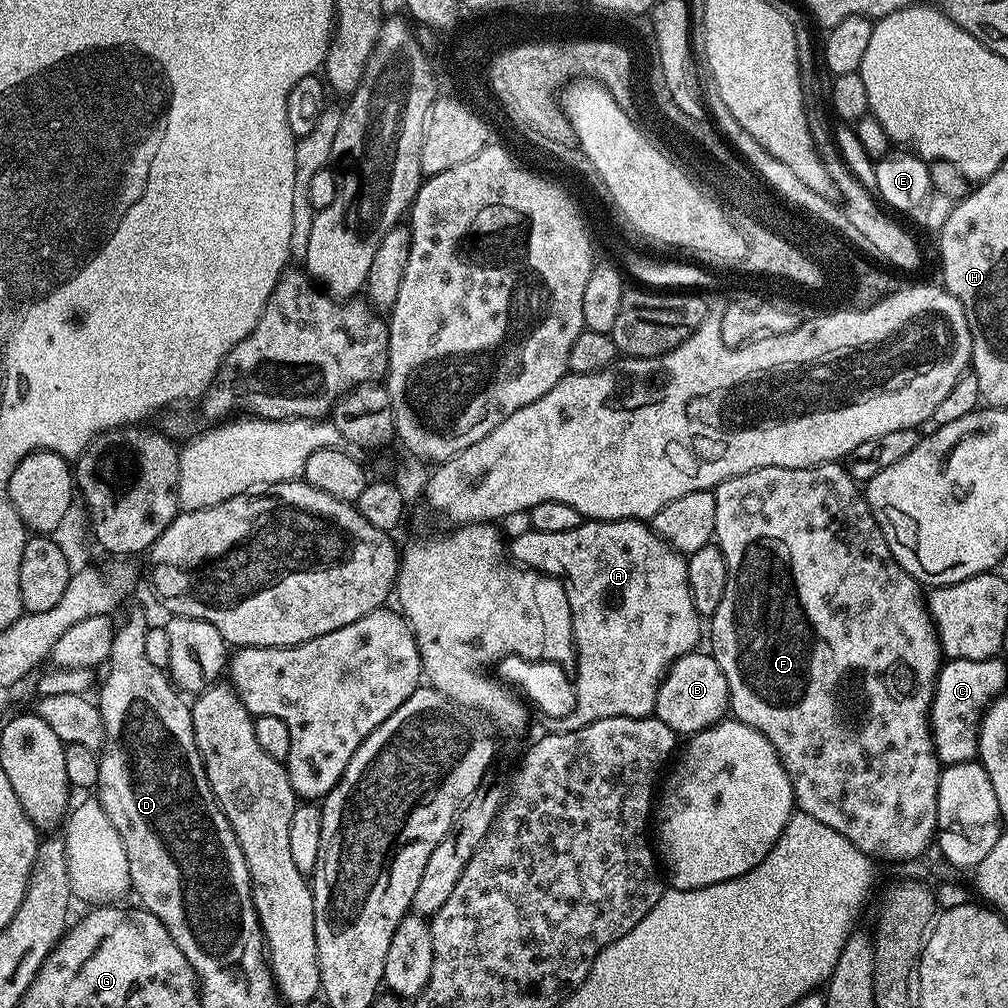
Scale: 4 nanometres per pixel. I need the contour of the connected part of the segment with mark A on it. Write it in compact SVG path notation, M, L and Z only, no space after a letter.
M585 519L574 530L565 530L562 534L542 534L541 532L528 531L520 537L510 540L510 551L515 556L520 556L526 562L528 569L543 572L549 578L559 578L566 590L566 598L570 602L572 611L572 639L574 641L574 661L576 660L576 674L574 672L574 685L576 689L577 706L568 716L555 721L554 728L558 732L573 732L582 726L590 726L602 718L618 718L629 716L650 716L656 711L656 695L660 683L668 675L668 669L676 660L682 658L687 652L693 651L700 640L700 623L702 617L696 611L694 598L690 594L688 585L688 562L681 553L677 552L671 544L659 536L647 523L639 520L590 520Z

